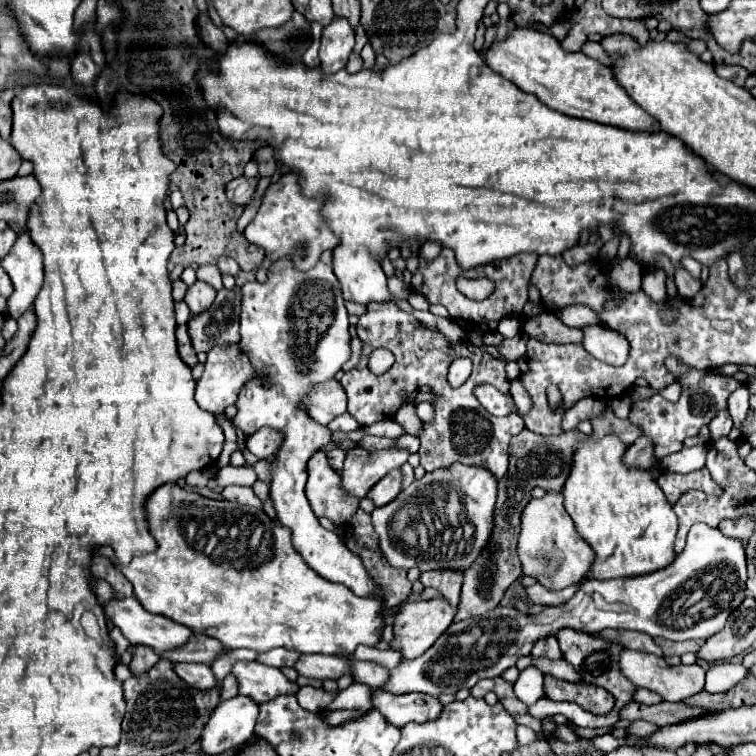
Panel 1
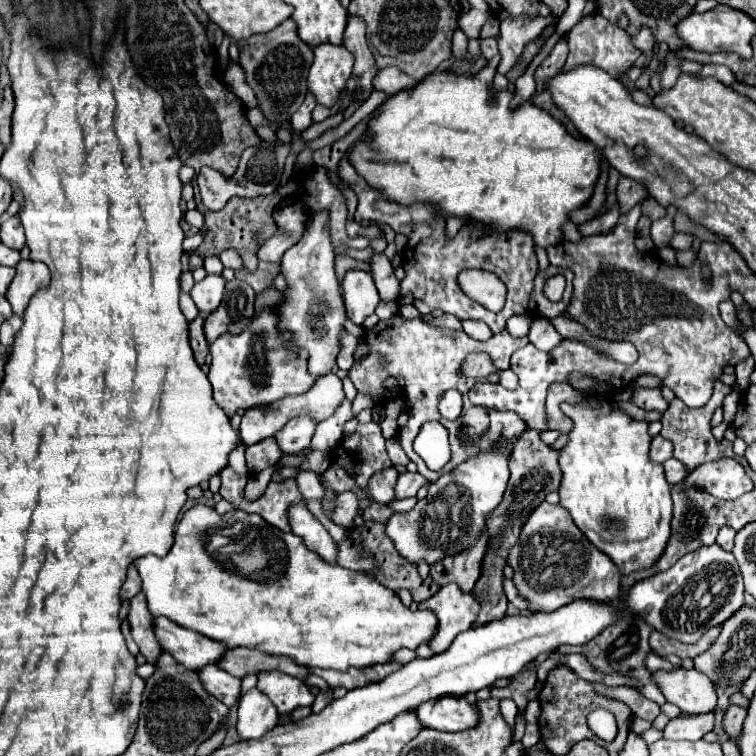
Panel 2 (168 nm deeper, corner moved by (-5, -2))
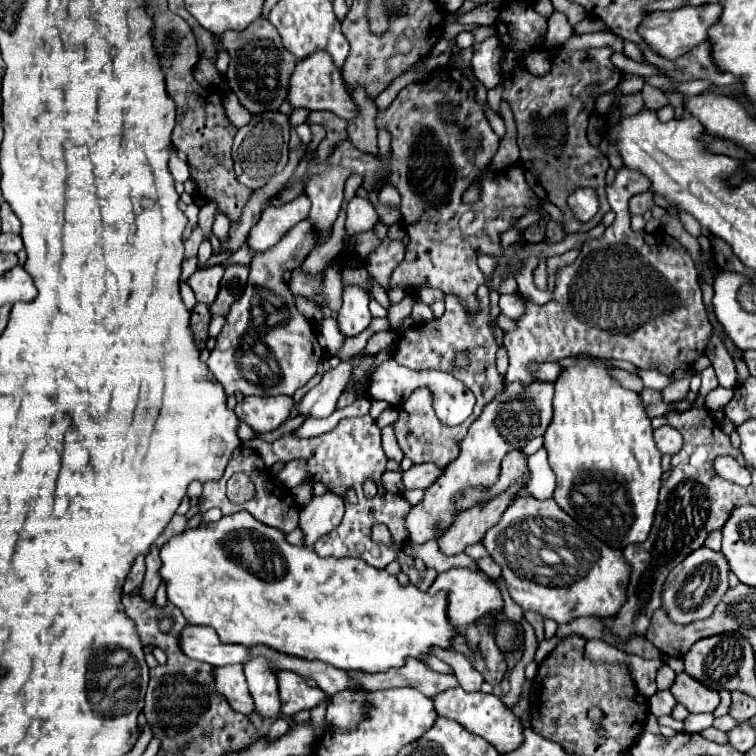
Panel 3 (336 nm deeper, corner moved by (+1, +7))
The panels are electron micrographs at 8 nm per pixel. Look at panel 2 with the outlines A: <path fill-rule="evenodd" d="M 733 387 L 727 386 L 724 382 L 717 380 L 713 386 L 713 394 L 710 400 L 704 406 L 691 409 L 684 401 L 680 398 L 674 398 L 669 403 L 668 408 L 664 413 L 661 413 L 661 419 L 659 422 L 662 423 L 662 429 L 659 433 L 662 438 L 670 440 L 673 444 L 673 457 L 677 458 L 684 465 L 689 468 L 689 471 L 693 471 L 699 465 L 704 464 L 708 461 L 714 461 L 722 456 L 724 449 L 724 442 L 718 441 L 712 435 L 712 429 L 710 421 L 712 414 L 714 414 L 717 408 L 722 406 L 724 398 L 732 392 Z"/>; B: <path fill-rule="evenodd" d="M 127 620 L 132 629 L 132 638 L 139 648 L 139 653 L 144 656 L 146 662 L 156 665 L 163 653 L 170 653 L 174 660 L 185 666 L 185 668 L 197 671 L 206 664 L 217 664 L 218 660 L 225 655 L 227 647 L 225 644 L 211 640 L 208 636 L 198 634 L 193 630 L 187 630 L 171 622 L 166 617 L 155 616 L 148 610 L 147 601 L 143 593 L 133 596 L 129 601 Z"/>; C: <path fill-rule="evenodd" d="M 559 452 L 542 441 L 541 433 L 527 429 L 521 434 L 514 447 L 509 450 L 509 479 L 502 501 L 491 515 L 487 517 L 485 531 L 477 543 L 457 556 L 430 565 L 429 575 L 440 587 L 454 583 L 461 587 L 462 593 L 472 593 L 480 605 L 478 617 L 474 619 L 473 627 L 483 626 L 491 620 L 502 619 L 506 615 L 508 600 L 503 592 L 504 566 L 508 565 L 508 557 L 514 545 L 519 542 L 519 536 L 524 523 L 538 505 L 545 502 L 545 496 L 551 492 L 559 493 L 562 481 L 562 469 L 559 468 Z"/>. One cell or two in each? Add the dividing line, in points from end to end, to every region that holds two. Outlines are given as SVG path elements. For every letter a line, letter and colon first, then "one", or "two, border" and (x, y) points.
A: one
B: two, border (154, 617), (152, 620), (152, 631), (157, 644), (163, 652)
C: two, border (485, 530), (487, 544), (480, 563), (479, 576), (471, 592)

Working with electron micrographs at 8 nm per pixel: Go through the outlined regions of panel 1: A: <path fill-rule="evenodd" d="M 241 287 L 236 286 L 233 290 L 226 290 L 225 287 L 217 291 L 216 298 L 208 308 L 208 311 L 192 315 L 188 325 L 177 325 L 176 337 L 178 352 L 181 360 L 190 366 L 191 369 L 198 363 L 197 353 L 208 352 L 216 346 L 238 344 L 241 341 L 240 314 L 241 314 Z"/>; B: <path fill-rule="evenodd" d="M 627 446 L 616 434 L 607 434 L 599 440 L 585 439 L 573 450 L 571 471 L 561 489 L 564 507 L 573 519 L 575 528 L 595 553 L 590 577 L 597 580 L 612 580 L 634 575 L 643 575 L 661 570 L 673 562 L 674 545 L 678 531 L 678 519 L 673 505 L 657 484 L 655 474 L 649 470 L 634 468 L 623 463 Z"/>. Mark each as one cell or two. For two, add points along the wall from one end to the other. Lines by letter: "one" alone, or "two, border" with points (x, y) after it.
A: two, border (188, 325), (187, 333), (192, 348), (196, 353)
B: one

